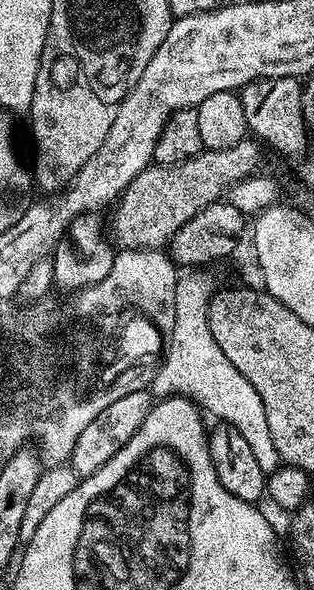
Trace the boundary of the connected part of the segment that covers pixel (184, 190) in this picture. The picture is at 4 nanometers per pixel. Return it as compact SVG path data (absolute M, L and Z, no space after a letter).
M246 138L230 149L203 150L182 164L153 164L143 169L117 197L112 209L111 236L115 244L117 239L116 247L121 250L164 249L183 222L191 222L199 210L218 203L232 184L260 169L257 167L261 164L261 151L262 145L256 139Z

